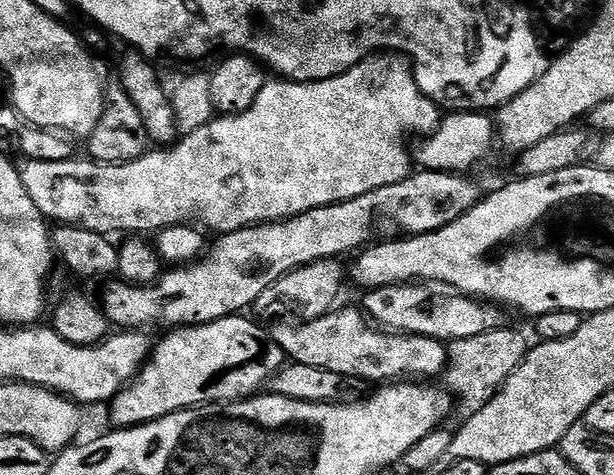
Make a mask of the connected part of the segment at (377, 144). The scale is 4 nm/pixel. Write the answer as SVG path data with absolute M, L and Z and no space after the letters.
M373 54L358 62L350 70L338 74L334 78L325 80L286 80L283 78L269 79L254 98L254 106L237 116L220 116L213 118L201 129L185 135L175 146L167 150L149 150L139 160L131 160L125 164L97 164L91 158L73 158L62 162L38 162L37 160L24 160L19 165L22 186L26 186L26 194L38 206L38 210L49 221L60 226L85 228L105 234L112 232L128 232L124 234L148 234L144 232L159 233L161 230L176 225L203 226L209 233L223 234L237 232L243 228L252 228L255 224L273 224L279 220L289 220L298 214L306 214L306 210L318 210L322 206L330 206L338 202L346 202L358 198L362 194L370 194L382 186L394 186L394 182L402 182L411 176L414 171L414 156L404 143L408 136L416 135L419 138L427 137L436 131L442 119L442 109L439 104L432 101L431 95L418 86L416 73L412 71L411 63L400 54Z

